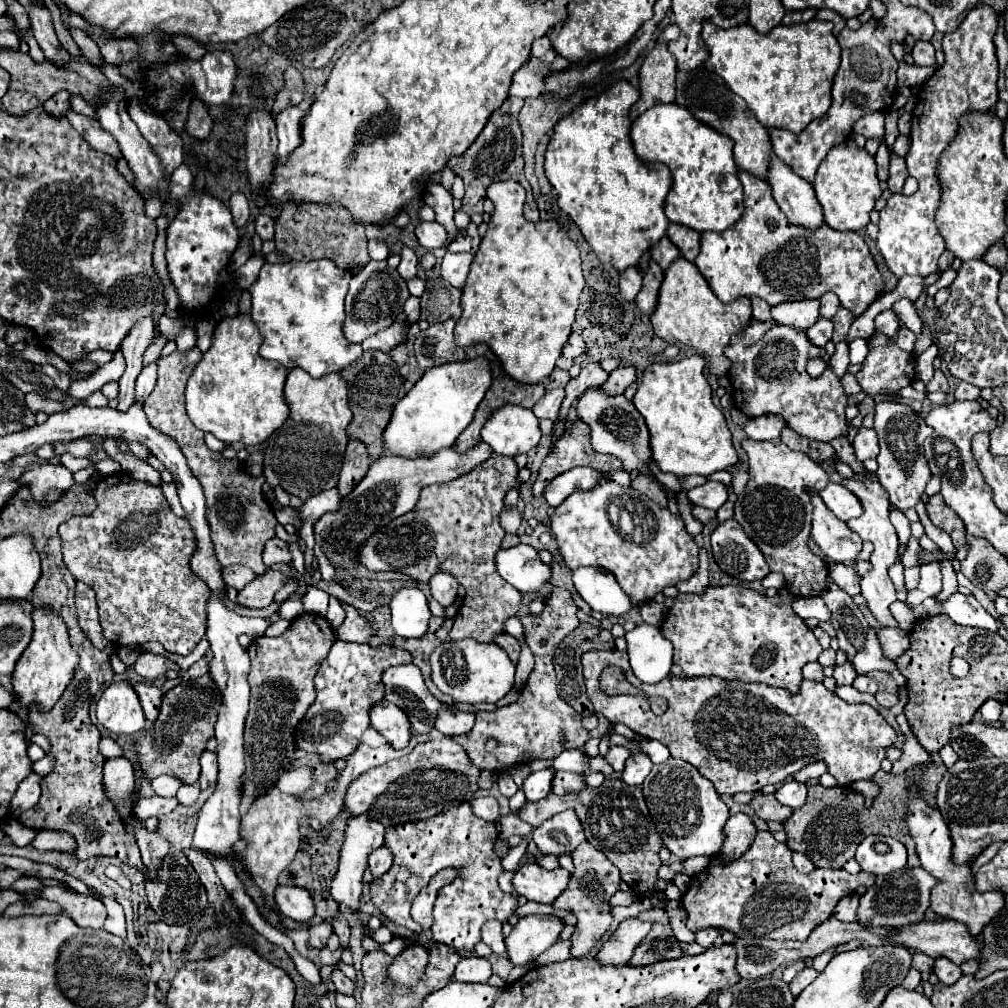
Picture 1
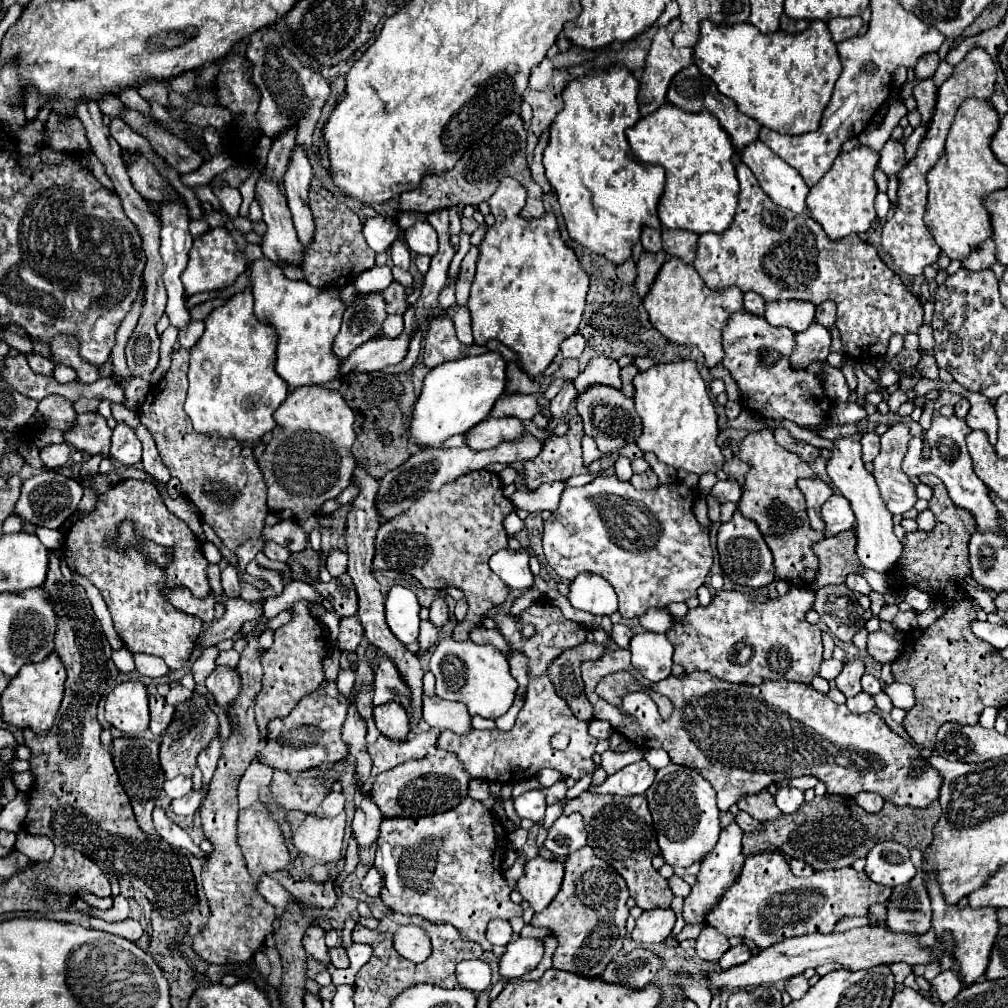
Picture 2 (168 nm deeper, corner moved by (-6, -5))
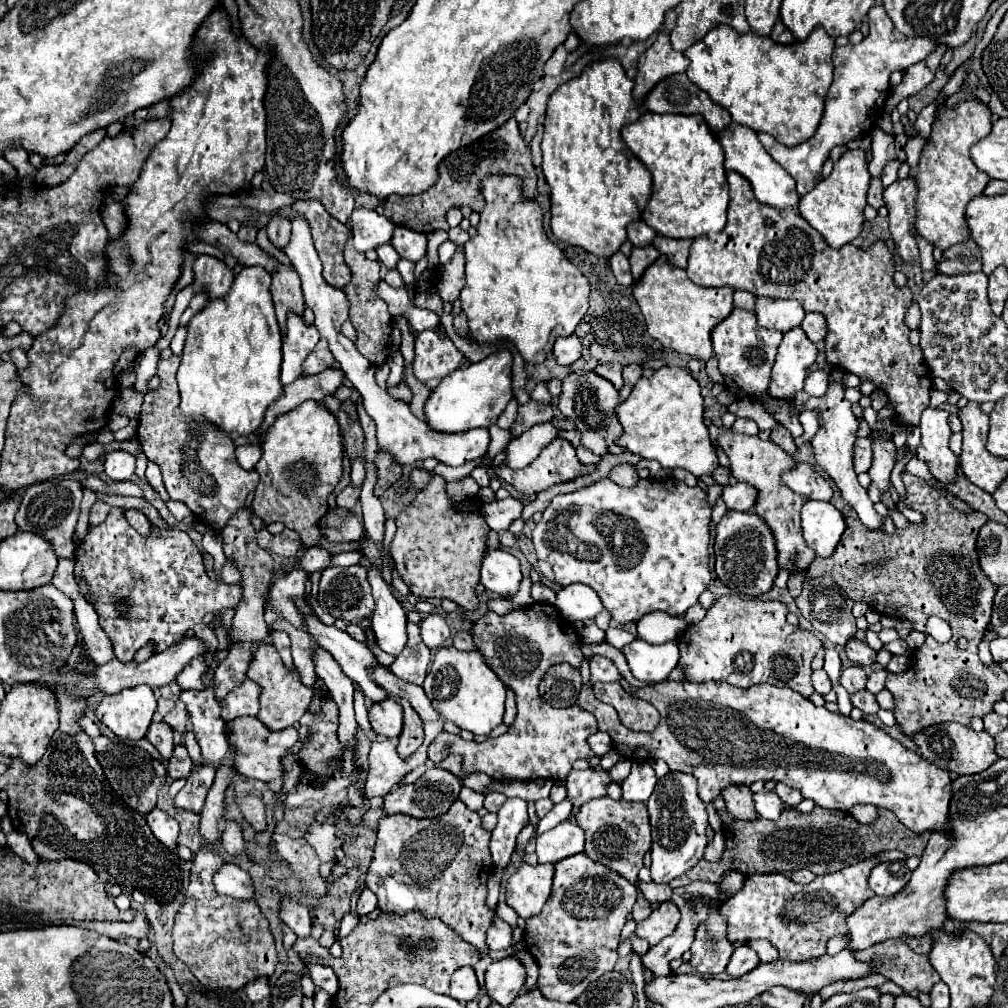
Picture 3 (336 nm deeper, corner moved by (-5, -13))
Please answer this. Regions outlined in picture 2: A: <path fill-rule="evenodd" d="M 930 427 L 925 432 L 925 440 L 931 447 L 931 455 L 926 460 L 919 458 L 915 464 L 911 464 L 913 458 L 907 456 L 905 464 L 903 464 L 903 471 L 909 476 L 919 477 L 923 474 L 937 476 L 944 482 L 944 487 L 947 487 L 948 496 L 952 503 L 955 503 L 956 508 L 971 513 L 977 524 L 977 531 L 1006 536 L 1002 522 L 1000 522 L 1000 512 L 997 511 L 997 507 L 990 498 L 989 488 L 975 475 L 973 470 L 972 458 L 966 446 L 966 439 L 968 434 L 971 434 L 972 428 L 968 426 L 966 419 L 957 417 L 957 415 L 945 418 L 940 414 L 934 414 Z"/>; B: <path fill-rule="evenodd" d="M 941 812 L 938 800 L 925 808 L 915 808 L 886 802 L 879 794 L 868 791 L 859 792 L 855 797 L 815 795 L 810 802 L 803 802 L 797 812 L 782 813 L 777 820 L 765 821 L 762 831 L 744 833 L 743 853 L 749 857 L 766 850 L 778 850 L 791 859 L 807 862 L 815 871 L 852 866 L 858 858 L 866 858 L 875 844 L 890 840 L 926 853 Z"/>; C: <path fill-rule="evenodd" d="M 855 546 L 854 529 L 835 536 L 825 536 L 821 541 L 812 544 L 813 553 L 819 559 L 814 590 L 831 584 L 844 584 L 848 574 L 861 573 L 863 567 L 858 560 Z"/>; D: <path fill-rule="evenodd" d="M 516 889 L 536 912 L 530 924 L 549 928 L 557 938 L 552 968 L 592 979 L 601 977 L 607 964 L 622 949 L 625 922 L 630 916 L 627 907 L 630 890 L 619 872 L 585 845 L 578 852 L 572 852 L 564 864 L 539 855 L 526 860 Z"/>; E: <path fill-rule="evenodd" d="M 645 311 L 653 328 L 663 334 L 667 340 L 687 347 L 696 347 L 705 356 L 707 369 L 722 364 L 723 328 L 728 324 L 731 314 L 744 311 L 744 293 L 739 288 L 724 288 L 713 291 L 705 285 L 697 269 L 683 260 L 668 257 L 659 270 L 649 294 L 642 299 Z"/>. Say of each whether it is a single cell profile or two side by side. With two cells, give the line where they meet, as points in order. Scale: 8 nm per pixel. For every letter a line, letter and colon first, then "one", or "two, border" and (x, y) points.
A: one
B: two, border (854, 797), (867, 812), (879, 811), (885, 801)
C: one
D: two, border (564, 864), (562, 884), (558, 892), (541, 911), (536, 913)
E: one

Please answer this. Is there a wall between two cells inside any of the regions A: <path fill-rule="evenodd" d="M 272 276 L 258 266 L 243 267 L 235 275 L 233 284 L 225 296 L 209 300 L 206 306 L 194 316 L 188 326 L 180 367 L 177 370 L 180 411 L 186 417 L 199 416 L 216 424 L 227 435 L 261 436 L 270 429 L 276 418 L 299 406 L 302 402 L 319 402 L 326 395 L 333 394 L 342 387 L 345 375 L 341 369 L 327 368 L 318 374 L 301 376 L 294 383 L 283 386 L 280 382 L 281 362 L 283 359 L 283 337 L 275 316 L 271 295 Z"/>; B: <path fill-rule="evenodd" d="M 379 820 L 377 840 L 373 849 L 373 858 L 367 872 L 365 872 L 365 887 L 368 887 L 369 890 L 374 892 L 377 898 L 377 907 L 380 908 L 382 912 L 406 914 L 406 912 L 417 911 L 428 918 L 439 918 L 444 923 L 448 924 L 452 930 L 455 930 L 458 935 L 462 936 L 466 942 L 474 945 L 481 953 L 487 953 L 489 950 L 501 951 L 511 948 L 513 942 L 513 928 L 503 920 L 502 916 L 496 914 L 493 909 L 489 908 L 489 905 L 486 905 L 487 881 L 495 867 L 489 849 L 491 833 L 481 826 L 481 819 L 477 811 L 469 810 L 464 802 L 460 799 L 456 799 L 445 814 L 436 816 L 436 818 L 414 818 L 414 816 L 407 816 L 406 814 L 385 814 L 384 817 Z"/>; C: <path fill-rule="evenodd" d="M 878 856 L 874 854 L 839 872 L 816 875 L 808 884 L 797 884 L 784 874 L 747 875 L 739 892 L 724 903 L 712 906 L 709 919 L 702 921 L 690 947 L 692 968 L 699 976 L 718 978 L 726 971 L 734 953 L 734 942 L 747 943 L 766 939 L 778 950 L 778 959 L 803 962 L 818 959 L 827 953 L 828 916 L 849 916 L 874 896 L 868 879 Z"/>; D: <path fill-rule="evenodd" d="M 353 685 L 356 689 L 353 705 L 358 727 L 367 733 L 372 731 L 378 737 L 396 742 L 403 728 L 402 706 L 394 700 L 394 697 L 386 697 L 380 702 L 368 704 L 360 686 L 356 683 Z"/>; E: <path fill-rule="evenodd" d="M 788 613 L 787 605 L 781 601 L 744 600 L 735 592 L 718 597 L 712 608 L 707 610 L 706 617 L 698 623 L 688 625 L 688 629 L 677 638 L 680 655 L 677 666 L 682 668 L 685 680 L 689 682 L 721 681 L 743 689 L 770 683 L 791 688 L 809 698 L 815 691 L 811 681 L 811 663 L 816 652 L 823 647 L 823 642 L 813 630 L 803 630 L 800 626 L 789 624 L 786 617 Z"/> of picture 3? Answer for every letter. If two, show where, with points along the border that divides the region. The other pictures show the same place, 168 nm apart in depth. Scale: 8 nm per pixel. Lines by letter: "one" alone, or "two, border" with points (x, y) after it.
A: two, border (283, 386), (282, 393), (265, 410), (261, 424), (255, 433)
B: two, border (493, 910), (491, 924), (485, 932), (485, 943), (489, 949)
C: two, border (718, 905), (718, 910), (726, 921), (726, 937), (732, 943)
D: two, border (368, 704), (366, 716), (372, 731)
E: one

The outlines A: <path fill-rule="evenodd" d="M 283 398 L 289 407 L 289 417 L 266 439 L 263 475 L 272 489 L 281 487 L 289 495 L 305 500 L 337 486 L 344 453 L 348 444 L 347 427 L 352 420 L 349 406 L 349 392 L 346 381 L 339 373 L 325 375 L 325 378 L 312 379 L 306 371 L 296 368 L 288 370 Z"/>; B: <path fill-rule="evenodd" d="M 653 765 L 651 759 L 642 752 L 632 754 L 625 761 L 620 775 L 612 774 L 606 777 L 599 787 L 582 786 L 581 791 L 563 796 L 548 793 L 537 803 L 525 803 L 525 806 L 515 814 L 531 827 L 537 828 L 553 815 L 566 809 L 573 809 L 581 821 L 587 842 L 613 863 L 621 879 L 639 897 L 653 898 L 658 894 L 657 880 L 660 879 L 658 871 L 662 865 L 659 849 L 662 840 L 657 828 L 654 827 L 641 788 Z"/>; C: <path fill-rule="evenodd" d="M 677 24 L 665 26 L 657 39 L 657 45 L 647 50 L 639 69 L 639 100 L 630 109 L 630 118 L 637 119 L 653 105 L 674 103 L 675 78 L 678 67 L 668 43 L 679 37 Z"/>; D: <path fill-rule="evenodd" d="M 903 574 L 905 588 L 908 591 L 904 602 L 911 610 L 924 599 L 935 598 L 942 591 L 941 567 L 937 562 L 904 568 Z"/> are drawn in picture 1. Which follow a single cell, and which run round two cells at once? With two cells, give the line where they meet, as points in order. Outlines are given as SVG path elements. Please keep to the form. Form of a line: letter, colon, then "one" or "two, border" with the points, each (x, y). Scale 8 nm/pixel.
A: one
B: two, border (619, 775), (618, 777), (627, 785), (638, 785), (640, 787)
C: one
D: two, border (920, 567), (918, 582), (908, 592)

